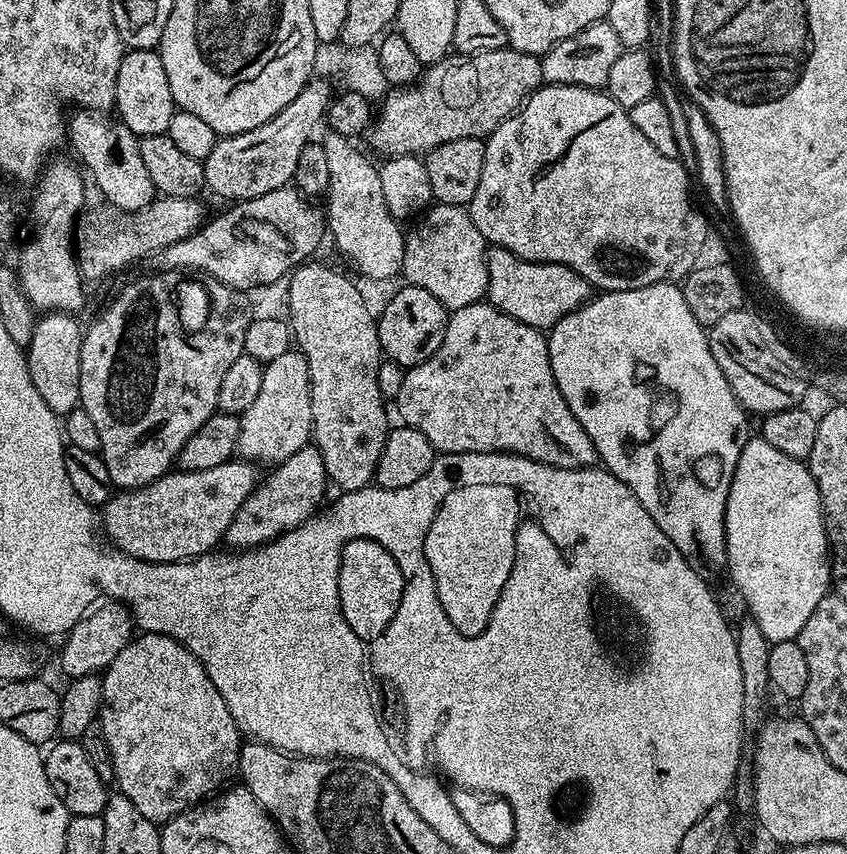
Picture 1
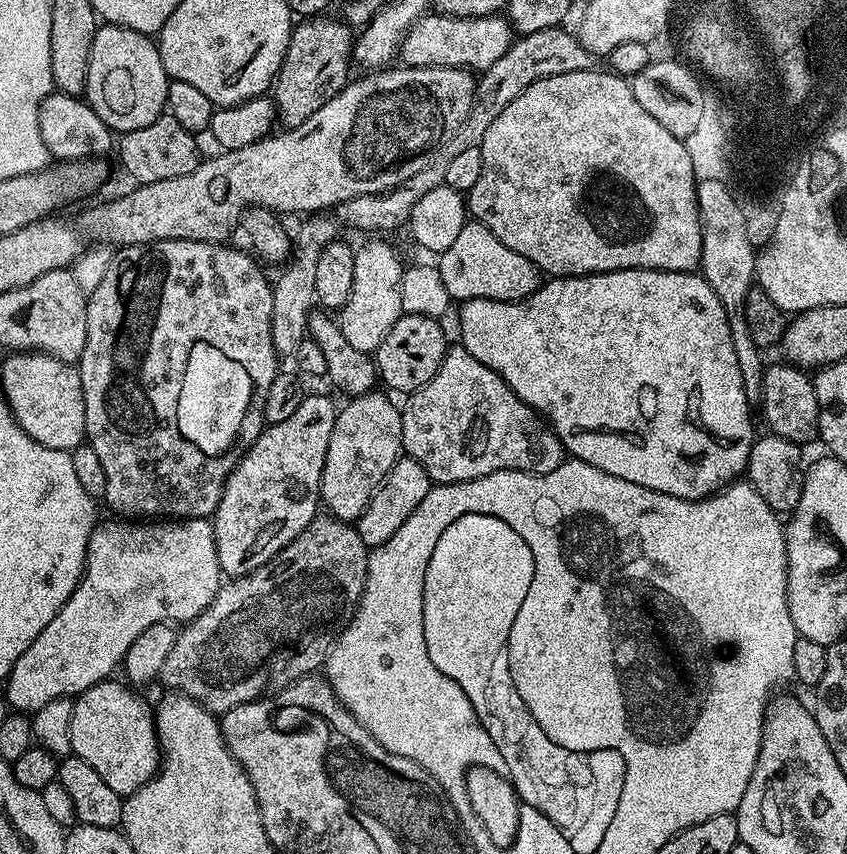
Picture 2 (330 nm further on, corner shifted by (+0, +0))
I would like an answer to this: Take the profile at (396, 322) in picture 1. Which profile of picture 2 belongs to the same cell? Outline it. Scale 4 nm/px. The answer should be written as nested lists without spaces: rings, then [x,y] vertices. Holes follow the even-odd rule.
[[[418,313],[401,314],[398,322],[394,322],[390,334],[386,334],[386,338],[382,338],[382,342],[376,347],[374,361],[379,379],[383,382],[385,380],[393,388],[393,393],[417,392],[422,386],[426,386],[426,382],[430,382],[430,378],[434,378],[449,347],[437,317],[420,316]]]

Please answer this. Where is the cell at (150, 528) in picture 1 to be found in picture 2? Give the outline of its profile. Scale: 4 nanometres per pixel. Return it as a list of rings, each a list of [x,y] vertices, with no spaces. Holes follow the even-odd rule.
[[[305,395],[298,410],[282,422],[268,424],[265,432],[249,446],[248,453],[229,471],[222,498],[211,517],[220,571],[225,577],[245,576],[258,570],[310,526],[322,504],[322,466],[326,462],[326,446],[330,446],[330,430],[334,430],[337,411],[338,404],[330,397]]]

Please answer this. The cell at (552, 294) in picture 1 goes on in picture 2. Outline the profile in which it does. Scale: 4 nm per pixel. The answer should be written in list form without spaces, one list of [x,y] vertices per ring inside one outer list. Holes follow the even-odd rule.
[[[469,219],[450,248],[438,256],[442,282],[451,299],[465,300],[525,300],[538,287],[538,270],[522,254],[514,254],[485,224]]]

